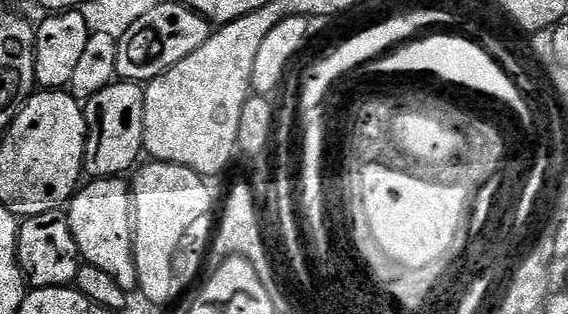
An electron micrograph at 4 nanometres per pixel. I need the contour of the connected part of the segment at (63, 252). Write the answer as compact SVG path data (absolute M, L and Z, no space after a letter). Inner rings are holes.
M57 209L41 215L29 215L20 223L20 236L16 242L16 256L24 278L33 288L67 287L75 284L82 265L76 238L68 224L67 214Z

